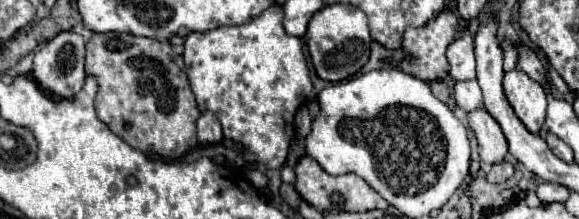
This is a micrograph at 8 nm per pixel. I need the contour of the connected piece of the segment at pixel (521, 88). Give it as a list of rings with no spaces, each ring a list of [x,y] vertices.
[[[512,69],[504,73],[504,93],[518,119],[530,133],[540,133],[546,119],[546,95],[544,89],[530,79],[524,71]]]

